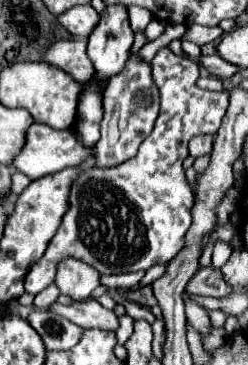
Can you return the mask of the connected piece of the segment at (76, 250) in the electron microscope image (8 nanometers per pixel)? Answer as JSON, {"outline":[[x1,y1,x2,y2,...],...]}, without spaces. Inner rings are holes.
{"outline":[[167,46,159,50,159,54,151,60,153,80,161,92,161,112,155,122,153,132,141,142,137,154,125,160,119,166,111,168,83,168,77,180,71,184,69,208,63,216,63,222,57,234,51,238,45,254,29,268,25,276,25,290,31,294,39,294,47,286,53,284,53,272,61,262,61,256,77,256,101,274,121,274,121,272,139,272,141,268,151,268,159,262,169,262,177,256,177,252,185,244,185,234,191,226,191,208,193,208,193,192,185,180,183,160,187,158,187,144,193,136,211,134,215,136,221,120,229,106,229,92,209,92,195,84,199,78,199,66,193,60,175,56]]}

